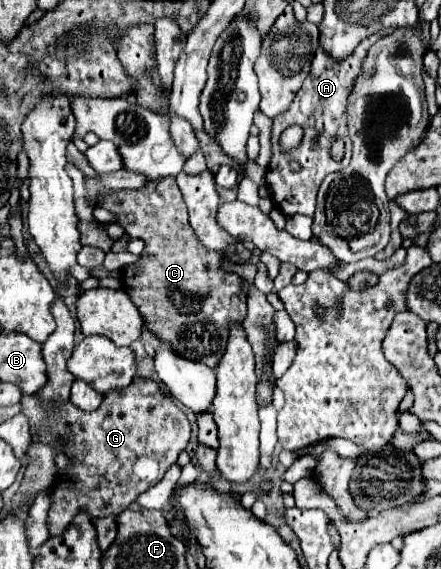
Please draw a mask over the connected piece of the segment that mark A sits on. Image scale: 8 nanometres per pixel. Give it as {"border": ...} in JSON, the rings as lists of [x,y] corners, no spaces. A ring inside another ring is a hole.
{"border":[[[382,29],[370,37],[366,37],[366,41],[362,41],[354,53],[350,57],[346,57],[344,61],[332,61],[332,57],[318,47],[310,73],[304,81],[304,85],[300,87],[300,91],[296,93],[292,105],[288,107],[288,111],[280,113],[274,121],[272,121],[272,159],[270,159],[270,169],[272,173],[288,173],[290,169],[290,161],[296,161],[300,165],[300,171],[296,175],[266,175],[266,185],[270,189],[270,199],[274,203],[276,209],[280,209],[286,217],[302,213],[308,217],[314,217],[314,209],[316,209],[316,193],[320,183],[324,181],[324,177],[344,169],[350,163],[350,155],[352,155],[352,143],[348,141],[348,129],[346,129],[346,103],[348,103],[348,95],[352,91],[352,85],[356,81],[356,75],[362,71],[362,61],[368,53],[368,49],[380,41],[382,37],[390,35],[394,29]],[[290,125],[300,125],[304,129],[304,141],[298,149],[290,151],[288,155],[280,153],[280,145],[278,145],[278,137],[280,133],[290,127]],[[334,137],[342,137],[346,141],[346,155],[340,163],[332,161],[330,156],[331,142]]]}

